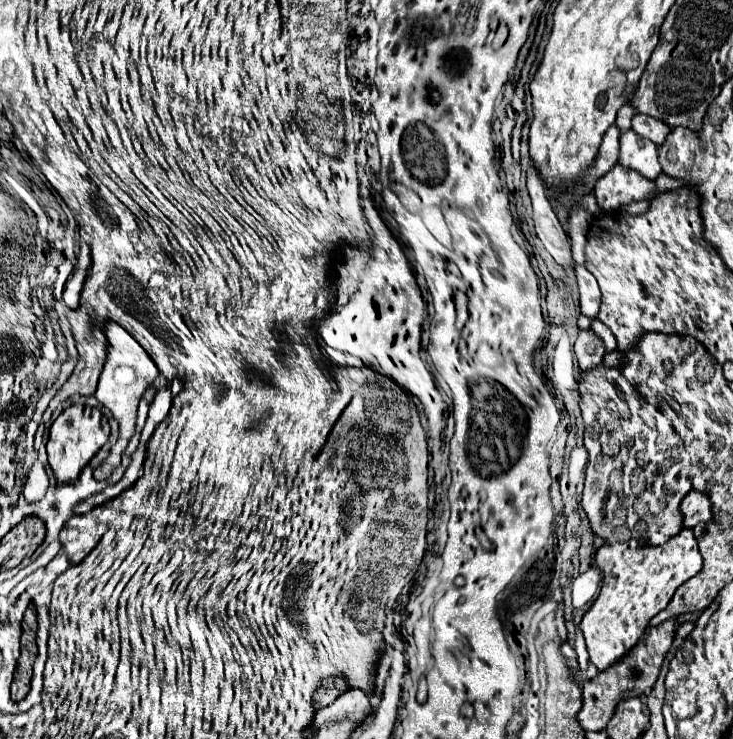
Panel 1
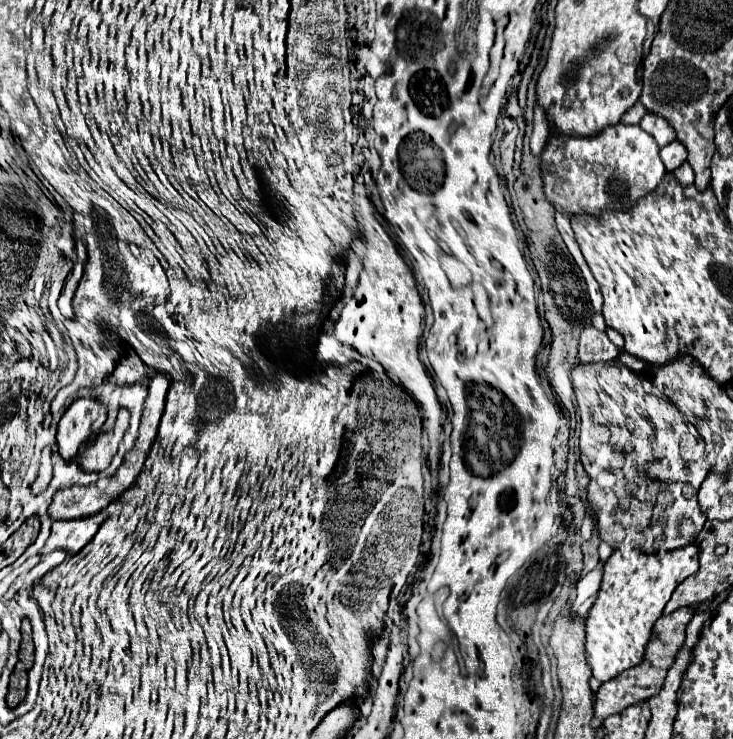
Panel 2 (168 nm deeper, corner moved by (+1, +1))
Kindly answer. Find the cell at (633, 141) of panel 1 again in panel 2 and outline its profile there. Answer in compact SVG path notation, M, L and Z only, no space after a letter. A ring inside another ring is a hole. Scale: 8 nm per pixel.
M622 122L608 126L590 138L548 136L540 154L540 170L546 200L570 218L600 218L602 212L628 212L640 198L650 194L666 174L656 140L640 126Z

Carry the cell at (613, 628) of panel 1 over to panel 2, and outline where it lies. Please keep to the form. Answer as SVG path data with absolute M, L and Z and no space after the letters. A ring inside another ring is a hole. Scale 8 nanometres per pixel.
M622 542L622 548L616 548L612 556L604 564L604 580L602 588L598 592L598 598L586 618L586 662L592 668L592 674L598 682L608 682L616 678L620 672L638 666L644 660L644 650L652 634L654 622L662 616L662 610L666 602L670 600L676 586L692 576L698 570L698 548L694 544L688 544L684 548L672 550L672 552L654 552L644 554L642 550L636 550L632 544Z

